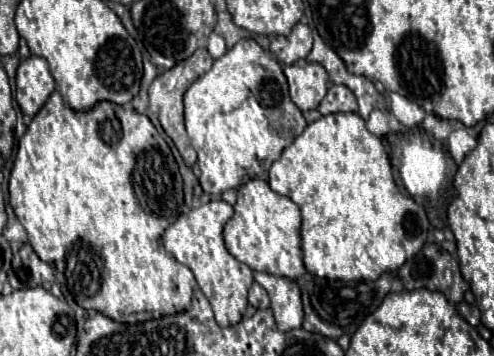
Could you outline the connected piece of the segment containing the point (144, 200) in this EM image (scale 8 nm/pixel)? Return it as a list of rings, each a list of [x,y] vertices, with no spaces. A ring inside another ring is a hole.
[[[53,91],[47,103],[39,109],[39,113],[33,117],[31,125],[27,127],[25,135],[19,139],[19,149],[15,155],[15,163],[11,169],[9,177],[9,203],[29,233],[29,243],[33,251],[43,259],[45,263],[53,265],[55,269],[55,279],[61,285],[63,291],[69,291],[75,299],[77,305],[83,309],[95,309],[119,323],[141,323],[147,319],[159,319],[163,315],[171,315],[175,311],[185,311],[191,305],[191,295],[193,295],[193,285],[195,277],[189,267],[181,265],[171,253],[167,253],[161,245],[161,235],[163,231],[179,217],[181,207],[183,207],[183,179],[179,175],[179,167],[175,163],[175,157],[165,143],[163,135],[155,129],[155,125],[149,121],[147,115],[137,113],[135,109],[111,103],[111,101],[99,101],[95,107],[87,111],[75,111],[71,109],[59,91]]]

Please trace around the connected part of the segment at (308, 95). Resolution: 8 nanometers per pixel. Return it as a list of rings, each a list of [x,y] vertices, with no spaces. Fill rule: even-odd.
[[[319,63],[307,65],[289,65],[285,67],[285,75],[289,81],[289,95],[291,101],[305,113],[317,109],[327,93],[327,71]]]

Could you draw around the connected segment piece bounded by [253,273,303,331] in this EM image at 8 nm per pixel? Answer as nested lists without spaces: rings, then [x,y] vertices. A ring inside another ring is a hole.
[[[255,273],[255,281],[269,293],[271,309],[279,331],[291,331],[303,323],[301,291],[295,279],[277,277],[271,273]]]

